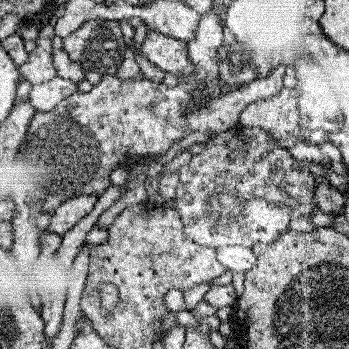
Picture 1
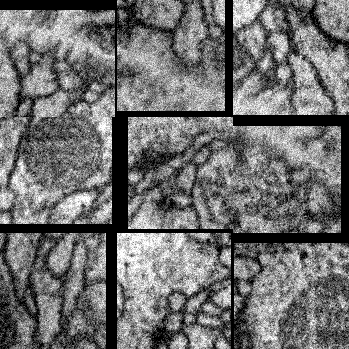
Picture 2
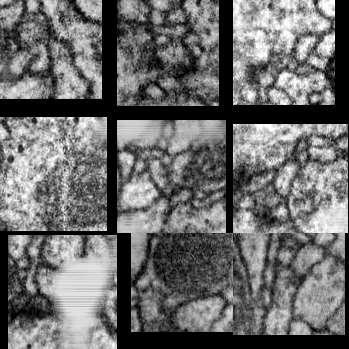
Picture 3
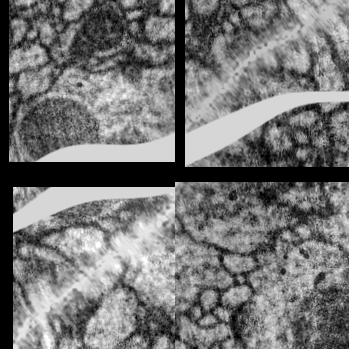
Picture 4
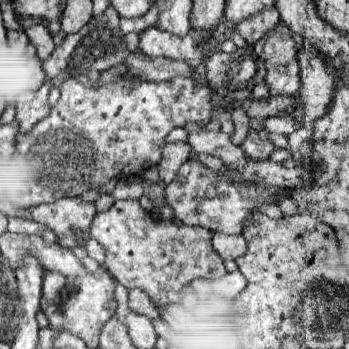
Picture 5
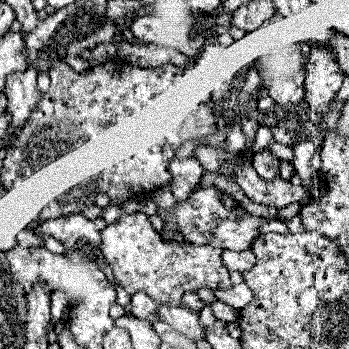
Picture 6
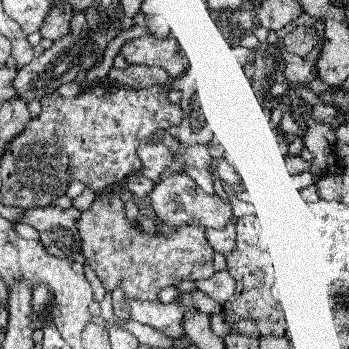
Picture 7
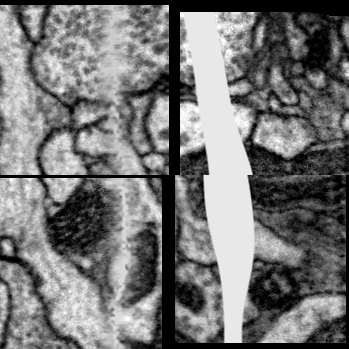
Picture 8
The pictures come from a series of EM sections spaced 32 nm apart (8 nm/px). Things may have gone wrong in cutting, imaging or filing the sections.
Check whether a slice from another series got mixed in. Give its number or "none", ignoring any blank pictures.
8

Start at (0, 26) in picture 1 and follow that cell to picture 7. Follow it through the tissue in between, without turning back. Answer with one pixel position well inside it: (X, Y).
(29, 9)

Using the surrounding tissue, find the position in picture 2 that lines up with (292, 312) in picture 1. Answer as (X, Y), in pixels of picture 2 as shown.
(298, 324)

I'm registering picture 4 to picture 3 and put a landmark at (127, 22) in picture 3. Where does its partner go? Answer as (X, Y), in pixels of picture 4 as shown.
(276, 146)

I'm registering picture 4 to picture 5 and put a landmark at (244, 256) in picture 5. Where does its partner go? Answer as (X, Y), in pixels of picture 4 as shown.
(252, 270)

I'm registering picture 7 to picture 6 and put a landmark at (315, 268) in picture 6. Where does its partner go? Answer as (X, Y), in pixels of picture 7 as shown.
(336, 239)

